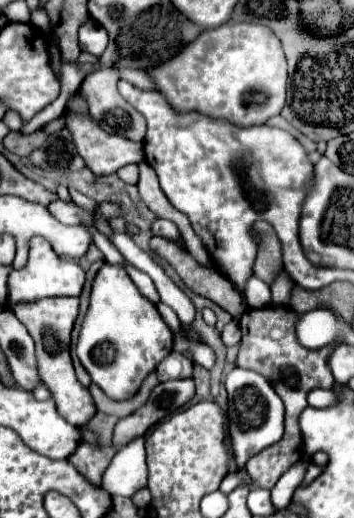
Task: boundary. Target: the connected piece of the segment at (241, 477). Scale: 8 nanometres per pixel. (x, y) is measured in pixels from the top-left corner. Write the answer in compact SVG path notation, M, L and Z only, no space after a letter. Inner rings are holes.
M230 471L230 473L224 477L224 481L222 481L222 485L220 485L220 491L228 495L232 489L236 489L236 487L242 485L242 483L252 485L250 475L248 475L246 471Z

